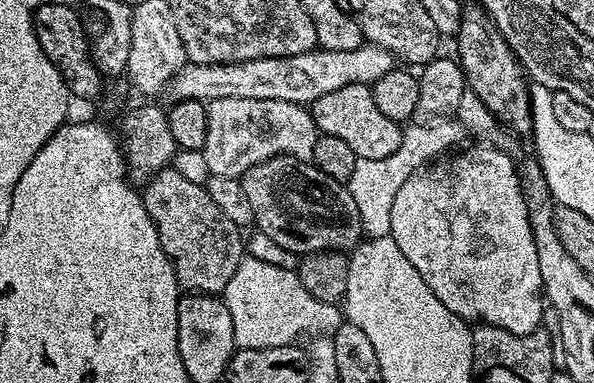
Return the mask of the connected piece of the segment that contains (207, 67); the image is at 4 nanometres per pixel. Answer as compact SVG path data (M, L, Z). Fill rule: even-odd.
M364 42L363 46L352 51L325 51L316 49L297 53L296 55L278 55L277 57L265 57L259 59L241 59L233 63L193 63L186 62L183 68L171 78L167 84L166 94L171 94L172 100L201 99L210 101L221 97L253 97L261 101L289 101L300 105L310 105L317 101L317 97L323 97L325 93L331 93L333 89L343 89L345 85L354 83L376 83L385 73L389 73L396 66L396 56L384 47L376 47L373 43Z

